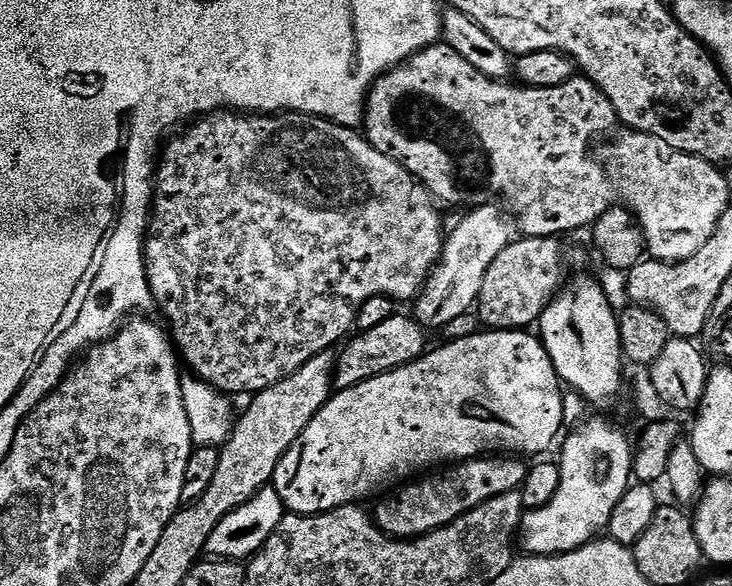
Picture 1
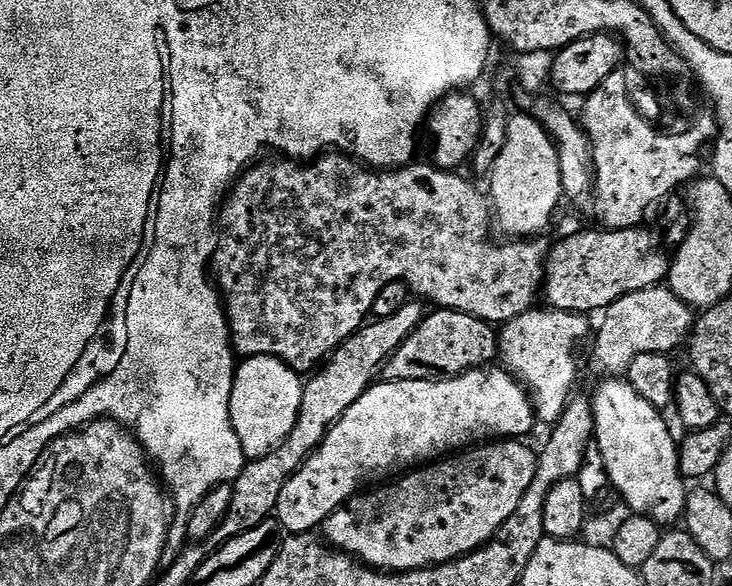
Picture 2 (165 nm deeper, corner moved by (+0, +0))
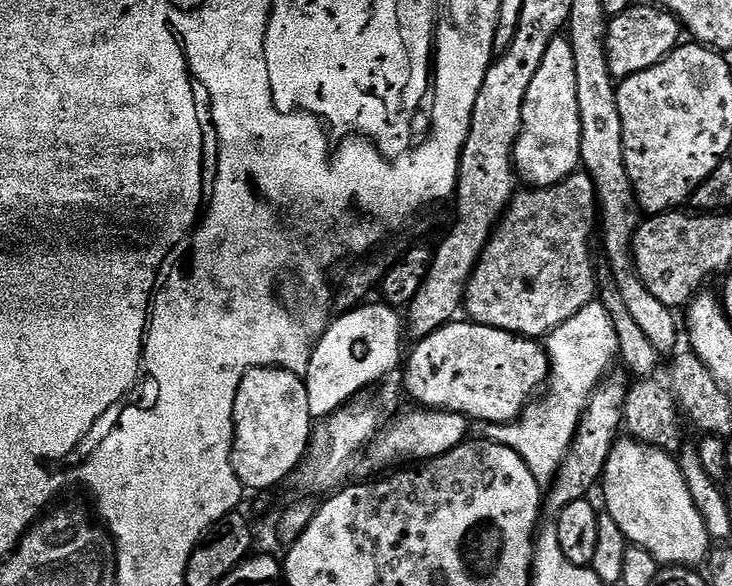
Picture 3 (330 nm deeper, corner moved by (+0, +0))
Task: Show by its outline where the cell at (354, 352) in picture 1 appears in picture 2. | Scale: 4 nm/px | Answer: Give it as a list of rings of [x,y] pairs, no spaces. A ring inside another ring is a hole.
[[[432,310],[414,329],[410,338],[396,348],[396,353],[384,363],[384,380],[435,380],[461,376],[463,372],[483,369],[498,356],[498,332],[493,325],[465,312]]]

